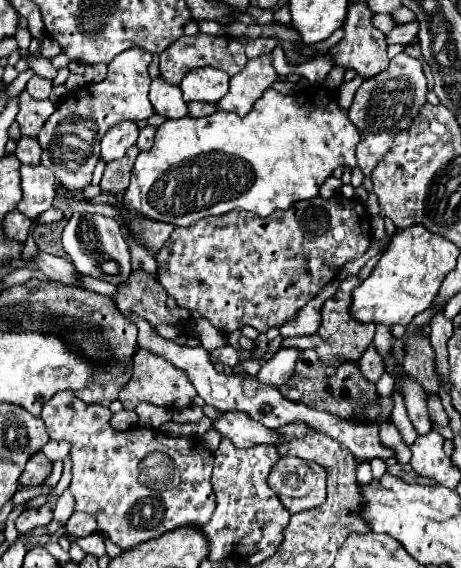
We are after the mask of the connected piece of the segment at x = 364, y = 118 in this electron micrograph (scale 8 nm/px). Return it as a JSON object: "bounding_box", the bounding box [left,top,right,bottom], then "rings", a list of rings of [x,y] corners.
{"bounding_box":[349,53,427,175],"rings":[[[399,53],[391,59],[389,67],[385,71],[381,71],[379,75],[371,77],[371,79],[365,79],[363,85],[357,89],[355,93],[355,99],[353,99],[353,105],[349,107],[349,119],[353,121],[353,125],[357,125],[357,129],[361,131],[361,141],[357,145],[357,165],[361,167],[361,171],[365,175],[371,175],[371,171],[375,169],[375,165],[385,157],[385,153],[389,151],[393,139],[401,133],[401,131],[407,131],[409,125],[415,121],[415,117],[419,115],[421,107],[427,103],[427,79],[425,79],[425,73],[423,73],[423,67],[421,67],[421,61],[419,59],[413,59],[405,53]]]}

